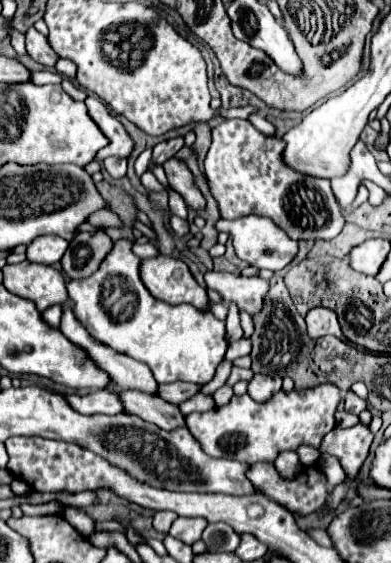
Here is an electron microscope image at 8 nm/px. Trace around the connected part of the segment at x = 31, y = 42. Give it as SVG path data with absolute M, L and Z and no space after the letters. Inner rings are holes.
M29 28L27 32L25 32L25 48L27 48L27 54L35 60L35 62L39 62L39 64L43 64L43 66L47 66L47 68L53 68L53 64L57 62L57 54L53 52L53 48L49 46L49 42L47 42L47 38L43 36L43 34L39 34L35 28Z

